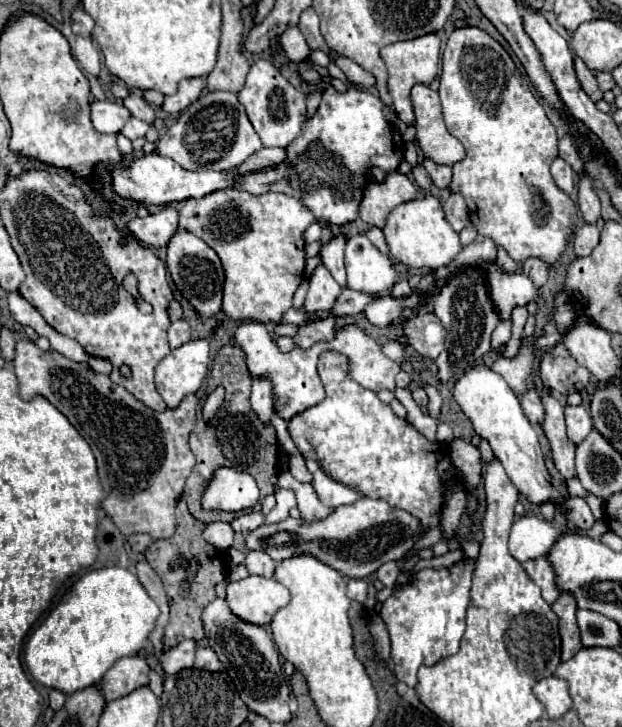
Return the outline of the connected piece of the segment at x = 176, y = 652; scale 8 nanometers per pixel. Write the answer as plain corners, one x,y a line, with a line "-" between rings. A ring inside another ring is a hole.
184,639
176,647
170,647
170,649
162,651
160,665
162,665
164,673
166,675
176,675
180,669
192,667
194,651
196,651
196,643
192,639

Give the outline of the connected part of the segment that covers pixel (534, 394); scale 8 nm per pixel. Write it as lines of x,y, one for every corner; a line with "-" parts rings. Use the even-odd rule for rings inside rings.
528,389
522,397
522,409
524,409
524,415
530,419
532,425
536,423
542,423
544,417
546,417
546,407
544,407
544,401
540,397
540,393
536,389

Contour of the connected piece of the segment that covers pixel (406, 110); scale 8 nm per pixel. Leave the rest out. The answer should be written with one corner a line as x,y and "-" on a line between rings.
430,33
412,41
402,41
402,43
394,43
388,45
380,51
382,61
386,63
388,69
388,93
392,97
394,103
394,111
398,113
400,121
404,121
406,125
414,123
414,111
412,111
412,101
410,101
410,89
418,83
422,85
430,85
434,81
434,77
440,71
440,46
441,40
438,35

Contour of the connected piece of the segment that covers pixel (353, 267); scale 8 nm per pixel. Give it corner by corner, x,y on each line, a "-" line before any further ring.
356,235
346,243
344,257
348,287
362,293
386,293
396,283
396,271
366,235

